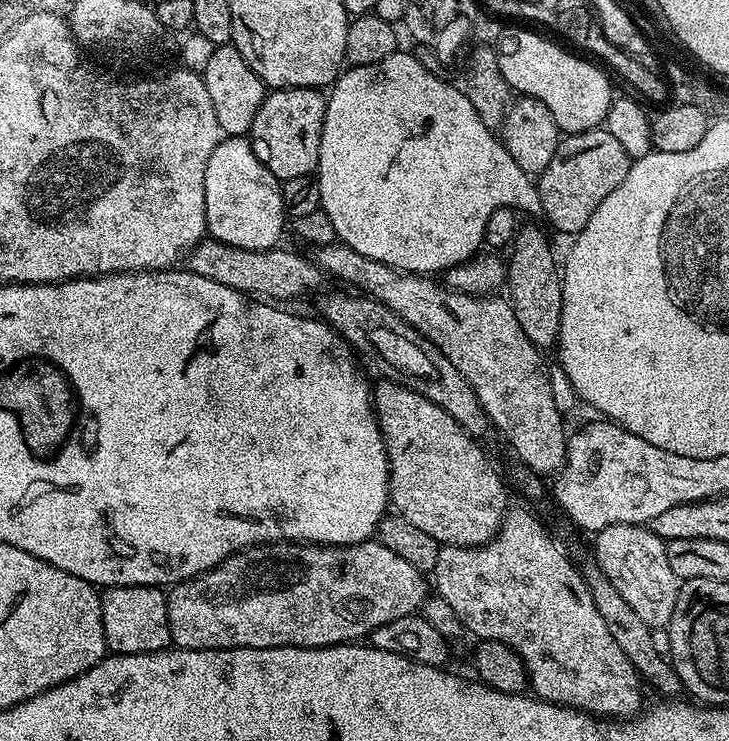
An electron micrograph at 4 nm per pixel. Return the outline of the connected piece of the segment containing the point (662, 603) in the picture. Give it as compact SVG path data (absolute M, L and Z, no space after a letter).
M615 524L595 533L594 563L614 582L614 590L651 628L665 627L674 614L674 602L680 593L681 581L676 579L670 562L666 562L667 543L643 524Z

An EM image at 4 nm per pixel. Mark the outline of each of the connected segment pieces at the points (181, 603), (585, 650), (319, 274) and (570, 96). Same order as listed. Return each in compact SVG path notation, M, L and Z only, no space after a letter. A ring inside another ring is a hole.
M379 539L363 540L360 544L342 544L325 546L322 544L305 544L303 542L277 542L274 544L258 544L245 548L227 556L218 566L200 576L191 576L180 584L171 585L168 597L168 621L172 644L177 648L329 648L331 644L346 644L360 642L371 637L378 626L386 626L386 622L394 622L394 618L411 616L419 613L425 600L430 595L430 584L425 577L410 562L398 558L394 550L386 550Z
M513 507L505 515L500 524L500 529L496 531L496 537L490 542L480 544L476 548L459 548L458 546L441 547L438 554L438 562L434 573L434 588L438 595L446 602L450 602L454 614L462 621L465 629L469 633L473 632L480 640L497 640L506 642L516 653L524 659L524 668L528 672L528 682L531 695L537 700L545 700L551 704L560 704L563 708L576 708L579 712L591 712L593 716L601 718L632 718L641 711L640 688L642 681L634 670L630 658L622 654L622 649L618 647L618 642L614 642L614 637L610 635L610 629L606 627L606 622L602 622L602 614L598 614L598 606L594 606L594 598L586 586L581 569L572 565L572 560L556 545L556 540L544 529L544 524L532 512L527 512L524 508Z
M211 238L201 240L188 253L186 268L200 278L210 278L210 282L222 282L222 286L230 286L249 298L263 298L268 302L288 302L284 300L296 300L299 296L310 295L311 292L319 293L325 287L324 280L326 281L326 273L316 265L315 259L308 257L307 260L296 252L287 252L284 246L255 252L226 246Z
M512 26L509 32L504 32L494 41L496 57L498 58L498 70L502 70L502 78L506 78L509 89L520 96L533 96L540 100L550 114L554 114L554 122L560 128L561 133L585 132L591 128L601 127L610 110L614 99L612 84L604 77L605 69L597 66L591 59L569 50L567 47L559 48L555 39L547 40L536 32L527 32L527 27Z

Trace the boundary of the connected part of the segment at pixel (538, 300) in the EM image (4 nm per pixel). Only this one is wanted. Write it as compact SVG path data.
M540 228L519 229L506 256L506 296L518 318L518 326L526 333L526 338L541 350L555 345L560 339L560 319L562 318L562 276L558 271L558 259L553 252L553 241L544 237Z

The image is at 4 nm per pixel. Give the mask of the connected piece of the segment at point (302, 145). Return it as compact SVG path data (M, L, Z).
M277 88L265 95L262 106L258 106L258 114L254 114L250 139L254 154L258 154L258 162L262 162L262 166L266 166L266 170L270 170L270 174L274 174L277 180L283 182L315 173L327 105L325 93L319 88Z

